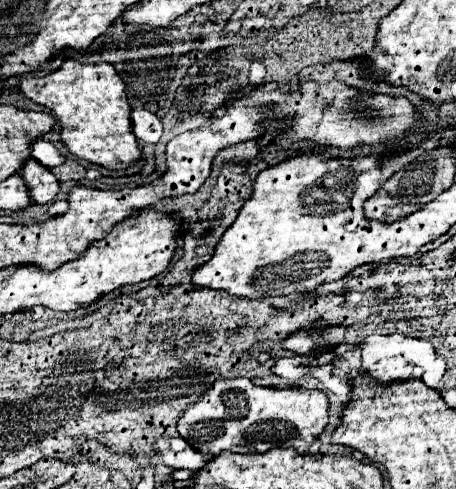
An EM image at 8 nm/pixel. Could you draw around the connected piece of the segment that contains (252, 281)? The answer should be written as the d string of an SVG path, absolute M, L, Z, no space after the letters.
M302 150L298 158L288 158L262 170L254 182L252 200L242 206L236 222L224 232L212 260L192 274L194 286L226 290L234 296L250 300L266 296L288 296L294 292L314 292L320 284L334 282L366 262L414 256L428 242L398 242L400 220L386 224L364 216L364 202L394 174L394 170L404 168L404 162L408 162L406 154L384 158L356 156L348 160Z

